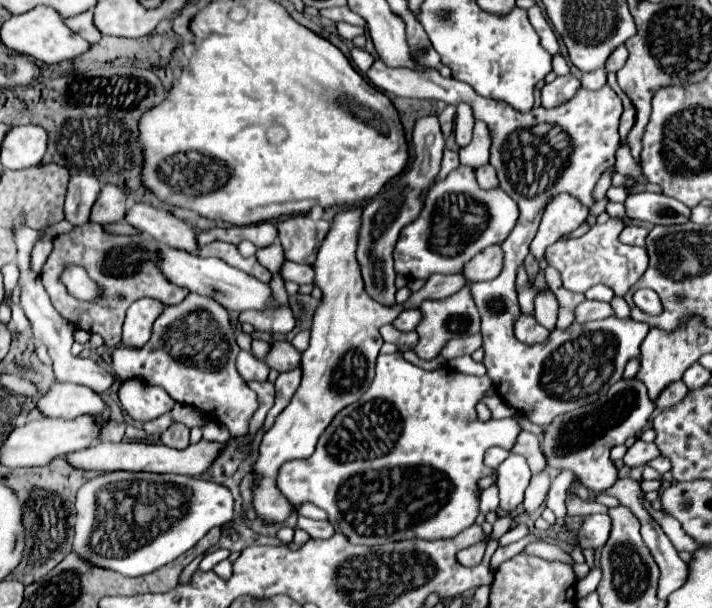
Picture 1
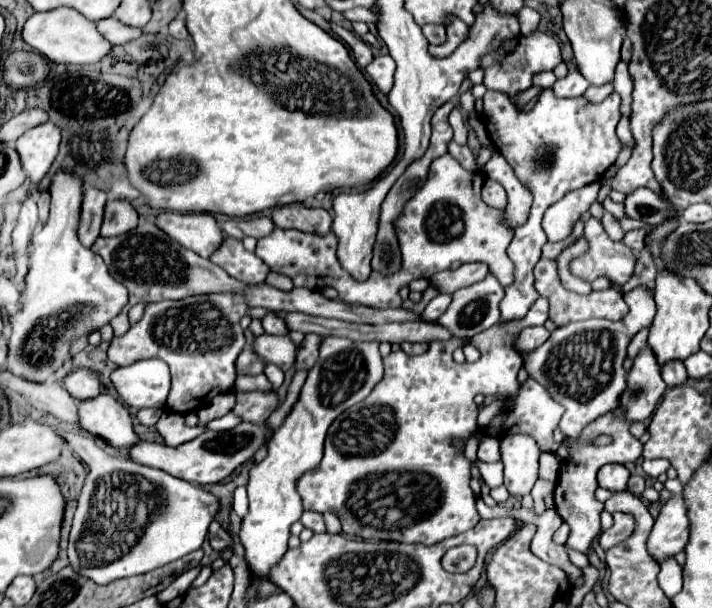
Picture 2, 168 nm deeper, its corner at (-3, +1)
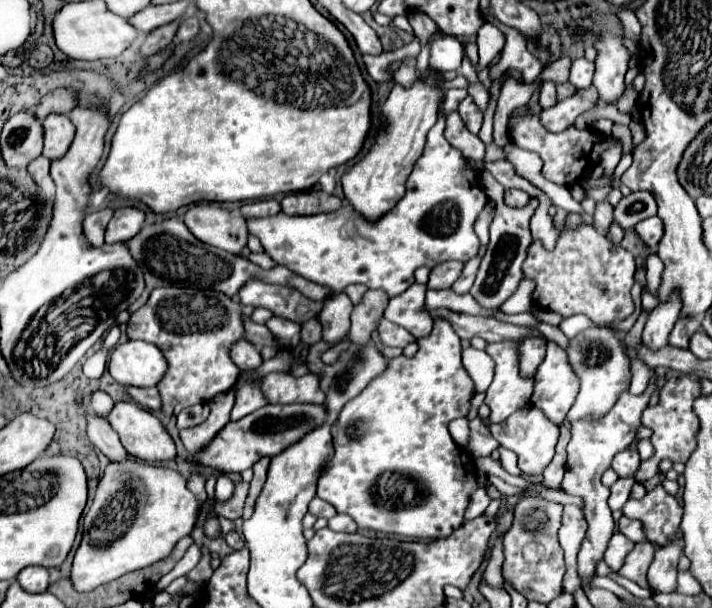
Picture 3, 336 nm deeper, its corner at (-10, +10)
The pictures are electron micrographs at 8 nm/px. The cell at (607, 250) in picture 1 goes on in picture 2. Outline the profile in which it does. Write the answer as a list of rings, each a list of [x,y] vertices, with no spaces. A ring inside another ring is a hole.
[[[590,217],[586,221],[586,225],[584,225],[584,239],[588,241],[588,251],[584,255],[574,257],[570,261],[572,275],[584,279],[586,283],[592,283],[598,277],[606,277],[614,287],[624,285],[632,277],[634,267],[636,267],[636,253],[628,245],[624,245],[622,241],[612,241],[606,235],[606,231],[602,229],[602,223],[596,217]]]

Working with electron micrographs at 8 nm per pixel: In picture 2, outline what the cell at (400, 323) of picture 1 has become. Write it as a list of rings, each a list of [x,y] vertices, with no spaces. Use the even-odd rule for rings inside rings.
[[[448,293],[438,295],[436,299],[432,299],[432,301],[428,303],[428,307],[422,311],[420,319],[422,319],[422,321],[426,321],[426,323],[434,323],[434,321],[436,321],[444,311],[446,311],[448,303],[450,303],[450,295],[448,295]]]

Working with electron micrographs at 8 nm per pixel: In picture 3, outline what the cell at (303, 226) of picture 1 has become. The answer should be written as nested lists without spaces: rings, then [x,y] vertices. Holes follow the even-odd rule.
[[[307,190],[297,194],[287,194],[281,200],[281,208],[285,214],[321,214],[321,212],[333,212],[341,206],[341,198],[327,194],[323,190]]]

